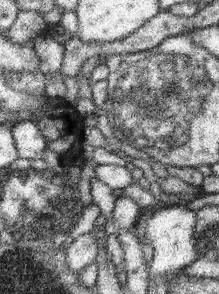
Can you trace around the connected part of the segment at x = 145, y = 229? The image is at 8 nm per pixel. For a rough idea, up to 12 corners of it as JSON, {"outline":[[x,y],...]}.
{"outline":[[145,211],[138,234],[154,248],[152,278],[182,272],[196,252],[196,211]]}

